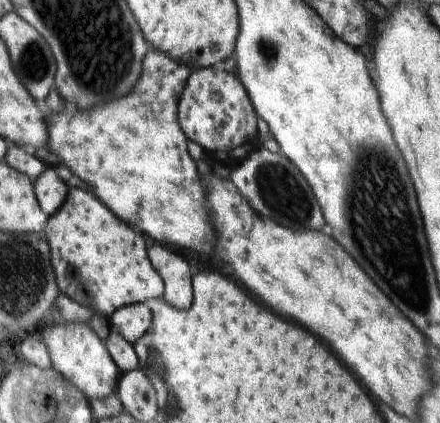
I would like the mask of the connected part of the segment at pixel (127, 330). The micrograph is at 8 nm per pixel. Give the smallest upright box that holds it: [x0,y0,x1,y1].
[108,304,152,343]

